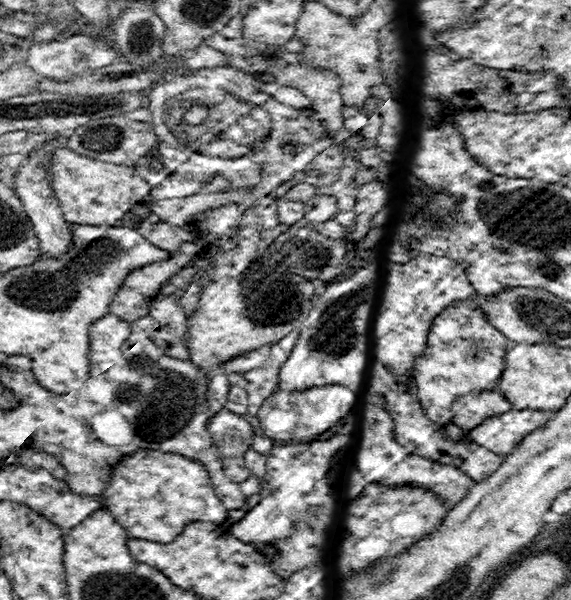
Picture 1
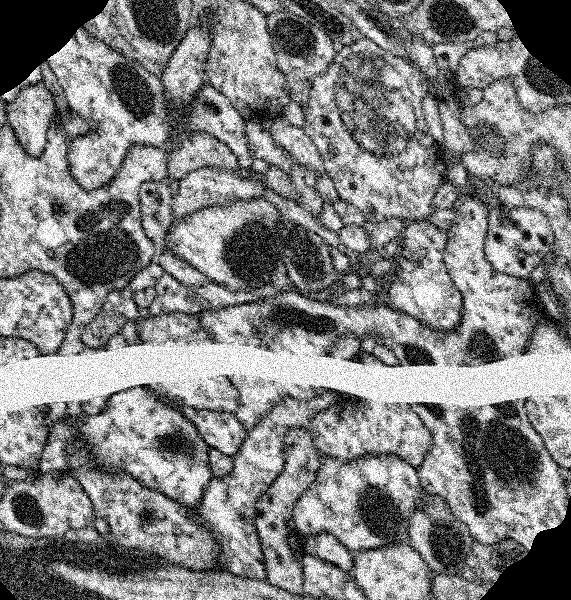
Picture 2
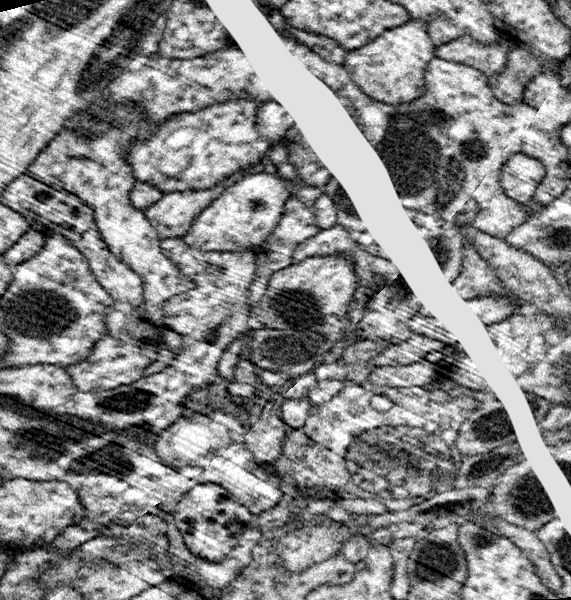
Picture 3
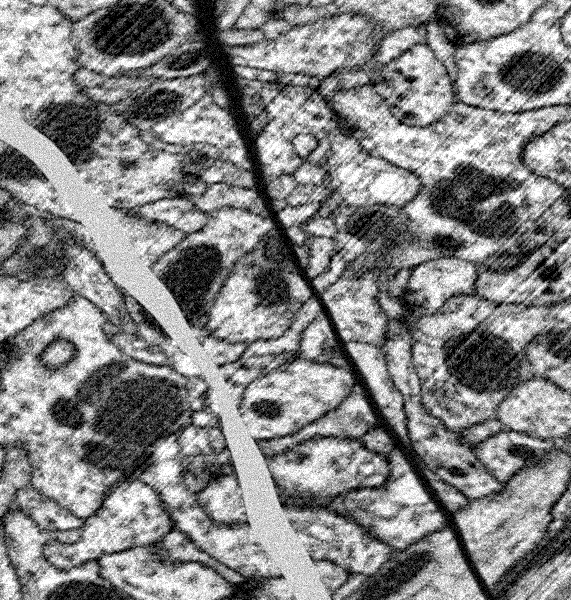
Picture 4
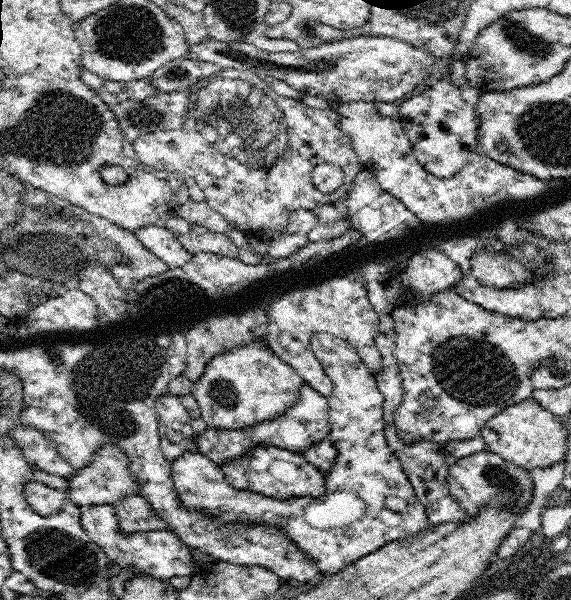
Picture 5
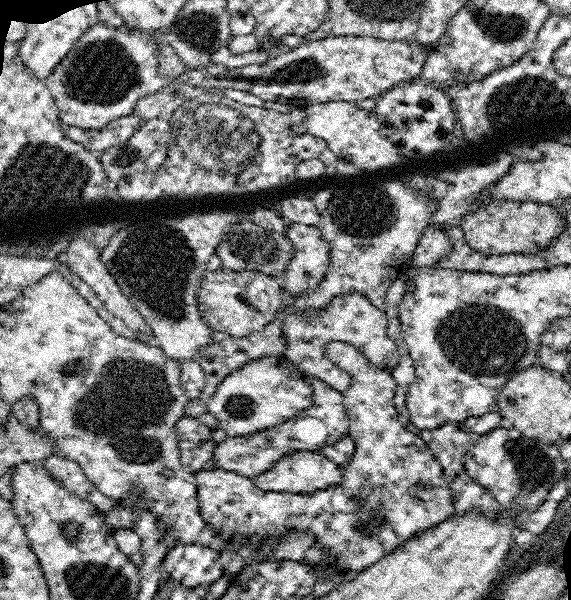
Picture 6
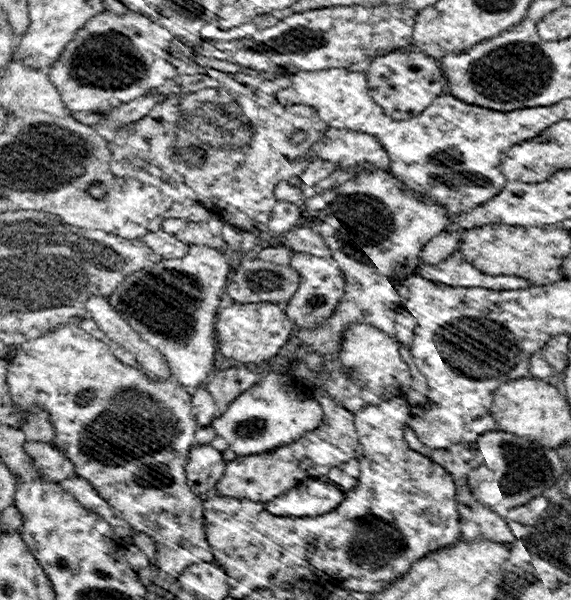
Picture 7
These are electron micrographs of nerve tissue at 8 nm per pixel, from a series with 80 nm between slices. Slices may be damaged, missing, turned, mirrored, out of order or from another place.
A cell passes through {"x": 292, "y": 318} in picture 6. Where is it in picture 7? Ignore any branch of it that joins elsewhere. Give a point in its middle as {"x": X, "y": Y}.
{"x": 369, "y": 369}

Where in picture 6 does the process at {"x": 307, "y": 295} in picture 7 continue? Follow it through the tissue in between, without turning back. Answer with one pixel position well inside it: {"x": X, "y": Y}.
{"x": 312, "y": 252}

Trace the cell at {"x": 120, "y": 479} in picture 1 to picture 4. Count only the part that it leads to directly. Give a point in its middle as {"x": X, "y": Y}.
{"x": 130, "y": 518}

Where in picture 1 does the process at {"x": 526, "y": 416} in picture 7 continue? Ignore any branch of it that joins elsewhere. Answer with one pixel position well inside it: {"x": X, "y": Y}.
{"x": 540, "y": 377}

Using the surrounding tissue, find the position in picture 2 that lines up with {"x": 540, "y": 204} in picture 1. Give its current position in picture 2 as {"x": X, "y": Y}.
{"x": 530, "y": 460}

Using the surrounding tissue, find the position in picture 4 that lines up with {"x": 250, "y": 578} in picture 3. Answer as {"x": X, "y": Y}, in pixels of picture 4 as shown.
{"x": 388, "y": 25}

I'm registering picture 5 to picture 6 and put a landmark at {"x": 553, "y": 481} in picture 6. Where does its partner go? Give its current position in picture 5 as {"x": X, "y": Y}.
{"x": 525, "y": 510}

